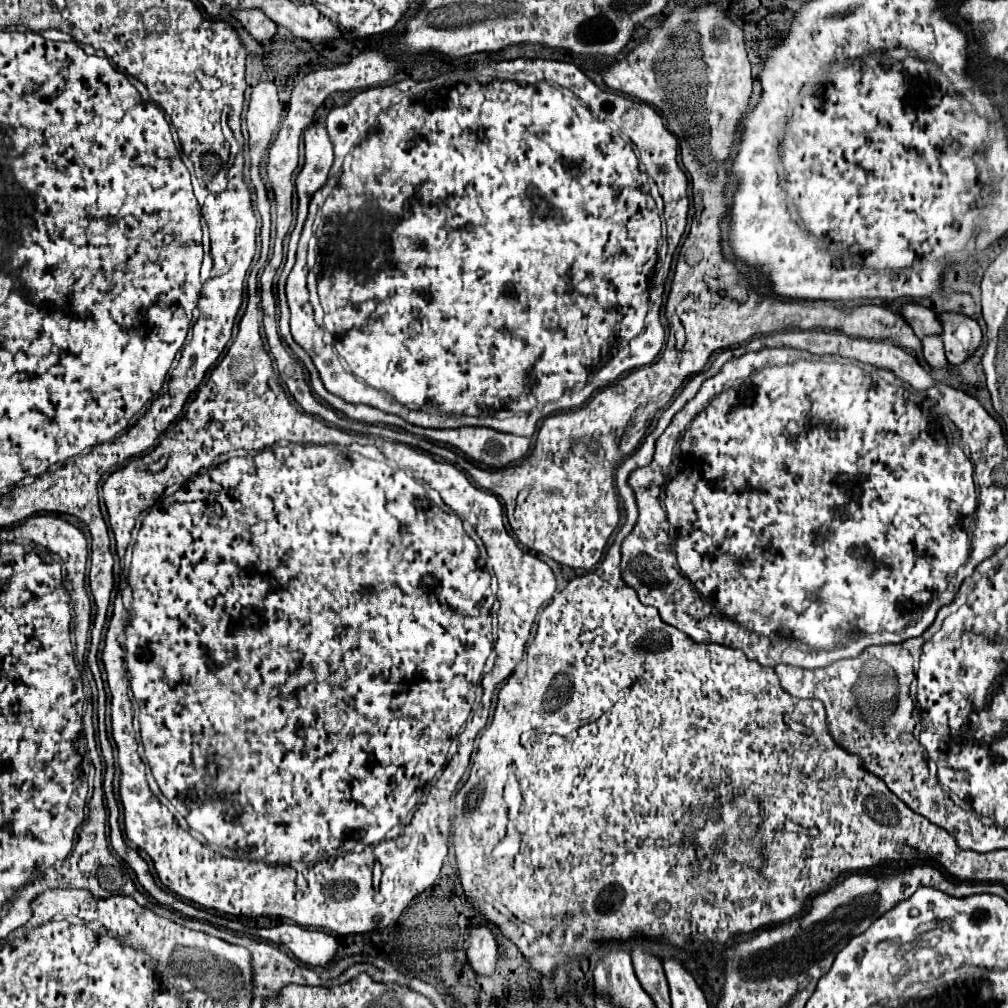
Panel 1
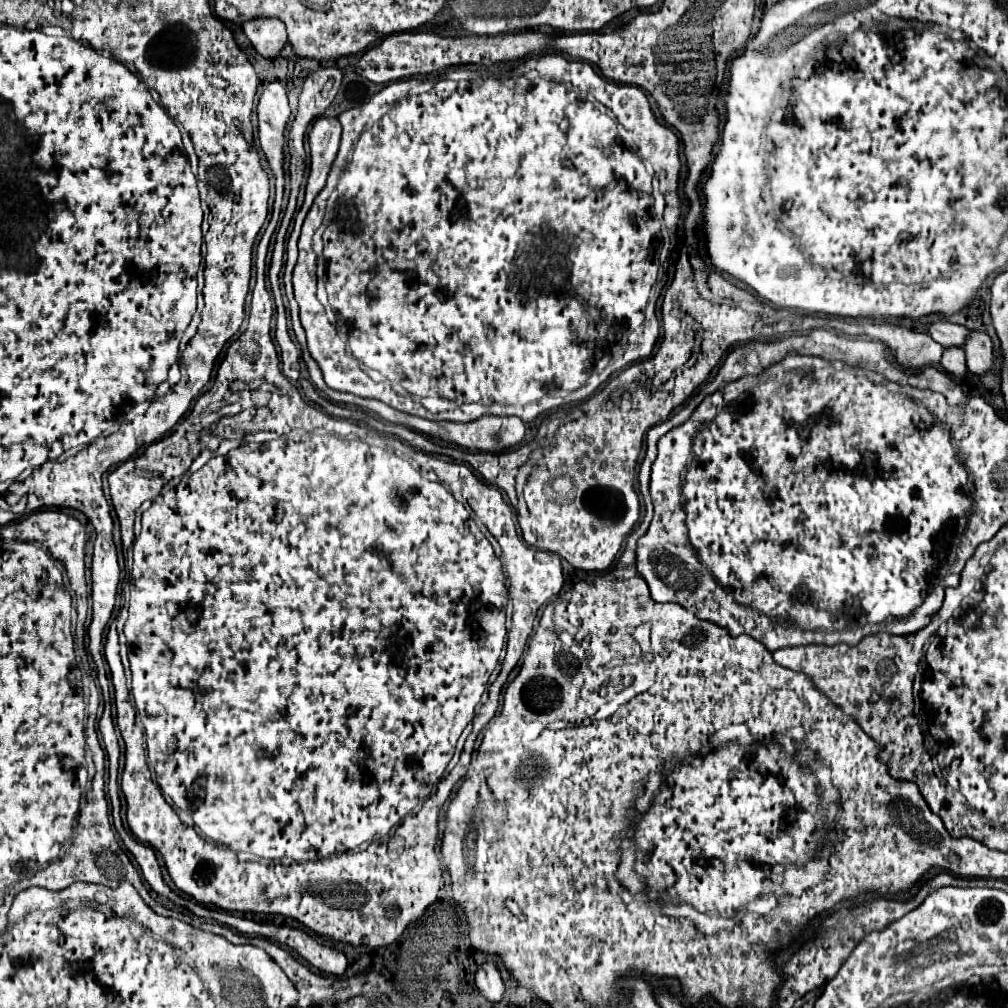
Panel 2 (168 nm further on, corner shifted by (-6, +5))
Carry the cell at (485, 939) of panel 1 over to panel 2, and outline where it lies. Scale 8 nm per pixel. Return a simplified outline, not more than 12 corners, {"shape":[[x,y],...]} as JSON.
{"shape":[[487,959],[475,973],[485,999],[501,1001],[505,985],[499,967]]}

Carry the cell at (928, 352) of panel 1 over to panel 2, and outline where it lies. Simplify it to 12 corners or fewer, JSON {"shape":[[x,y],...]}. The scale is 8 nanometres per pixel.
{"shape":[[947,347],[941,365],[951,375],[965,375],[965,351]]}

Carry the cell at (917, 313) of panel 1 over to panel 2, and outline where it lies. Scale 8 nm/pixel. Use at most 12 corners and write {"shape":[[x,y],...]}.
{"shape":[[947,319],[927,331],[943,347],[963,347],[967,327]]}

